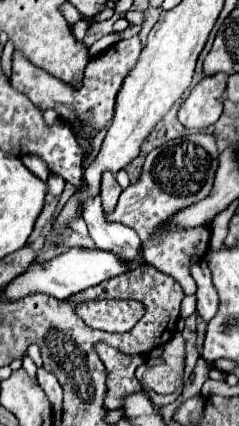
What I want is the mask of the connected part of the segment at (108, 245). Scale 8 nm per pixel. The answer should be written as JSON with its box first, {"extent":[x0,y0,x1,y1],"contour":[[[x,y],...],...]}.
{"extent":[81,196,147,270],"contour":[[[99,196],[87,198],[81,204],[81,218],[87,222],[89,234],[91,234],[93,242],[97,244],[97,248],[113,252],[131,270],[147,264],[145,258],[141,256],[141,242],[139,242],[137,232],[123,224],[105,222]]]}

